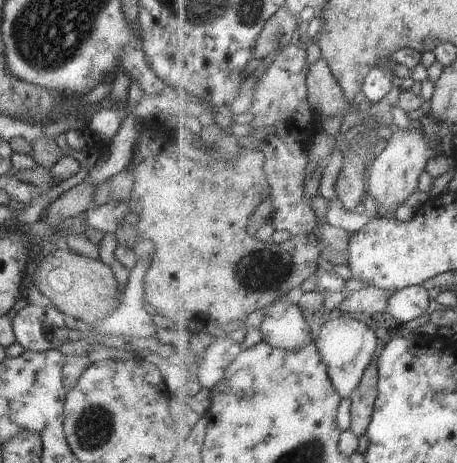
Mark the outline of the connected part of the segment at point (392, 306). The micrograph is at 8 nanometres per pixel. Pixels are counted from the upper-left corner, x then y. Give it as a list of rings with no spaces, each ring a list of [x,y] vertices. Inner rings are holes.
[[[418,284],[397,290],[390,298],[386,312],[398,321],[406,323],[428,313],[428,309],[430,309],[428,291]]]

